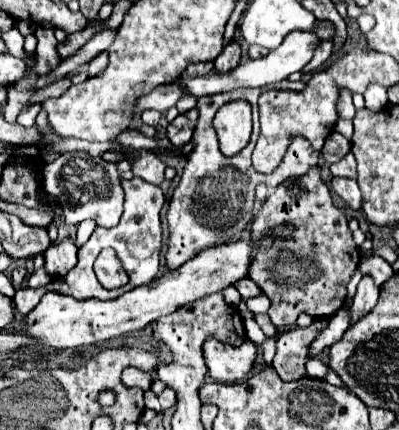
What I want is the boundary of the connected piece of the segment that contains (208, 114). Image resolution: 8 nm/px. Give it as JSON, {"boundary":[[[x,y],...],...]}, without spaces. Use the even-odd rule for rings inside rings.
{"boundary":[[[238,88],[226,94],[216,94],[216,96],[204,96],[198,100],[198,124],[194,128],[194,152],[188,156],[184,174],[180,180],[180,186],[174,190],[174,196],[170,200],[170,210],[168,210],[168,226],[170,226],[170,238],[168,238],[168,252],[166,252],[166,268],[174,270],[180,268],[186,260],[194,258],[196,250],[214,246],[218,242],[224,242],[238,234],[242,228],[248,224],[248,212],[252,210],[254,204],[254,190],[258,184],[266,184],[268,188],[276,188],[282,184],[282,180],[302,176],[306,174],[312,166],[318,164],[318,152],[310,146],[310,142],[302,136],[296,136],[290,140],[287,152],[284,154],[280,166],[272,174],[260,174],[252,166],[252,150],[258,140],[258,106],[256,100],[262,94],[262,88]],[[232,100],[246,100],[252,106],[254,114],[254,130],[250,144],[236,156],[224,158],[218,148],[216,132],[212,126],[216,110]]]}

